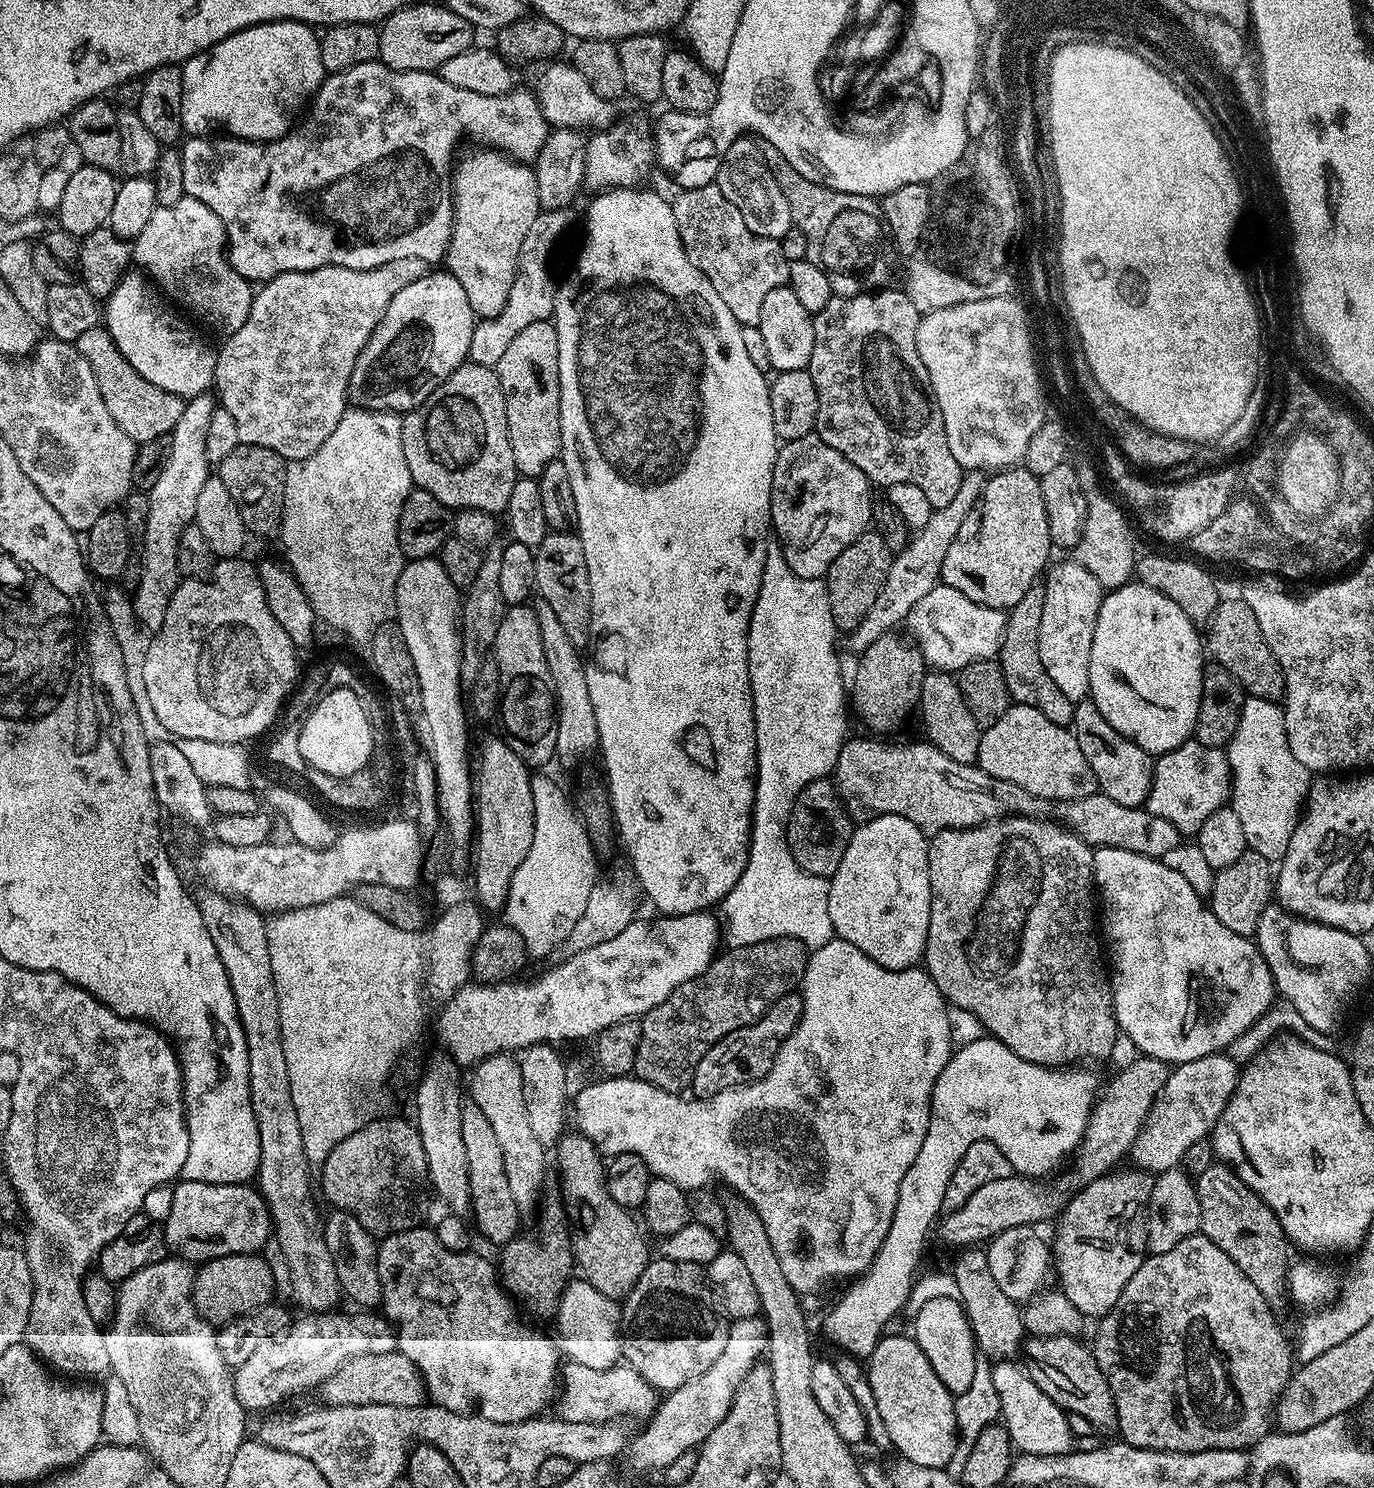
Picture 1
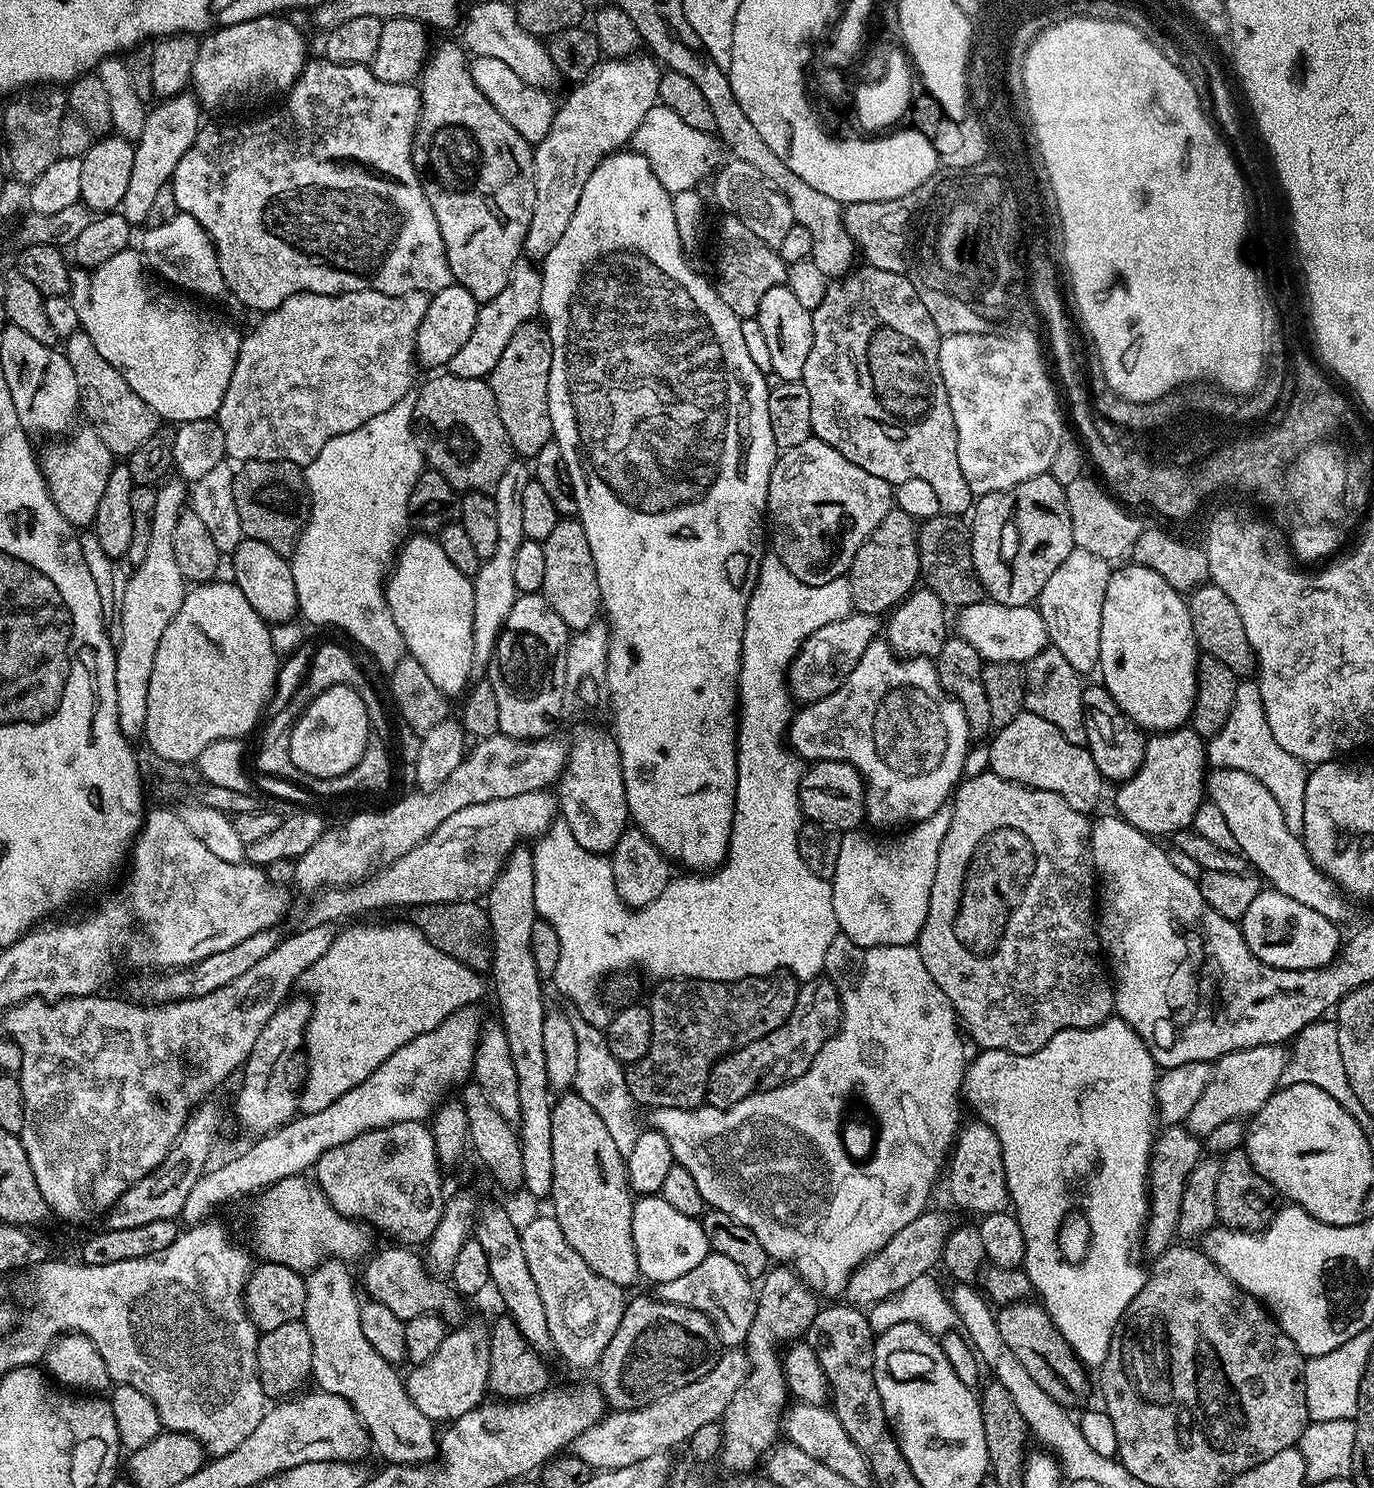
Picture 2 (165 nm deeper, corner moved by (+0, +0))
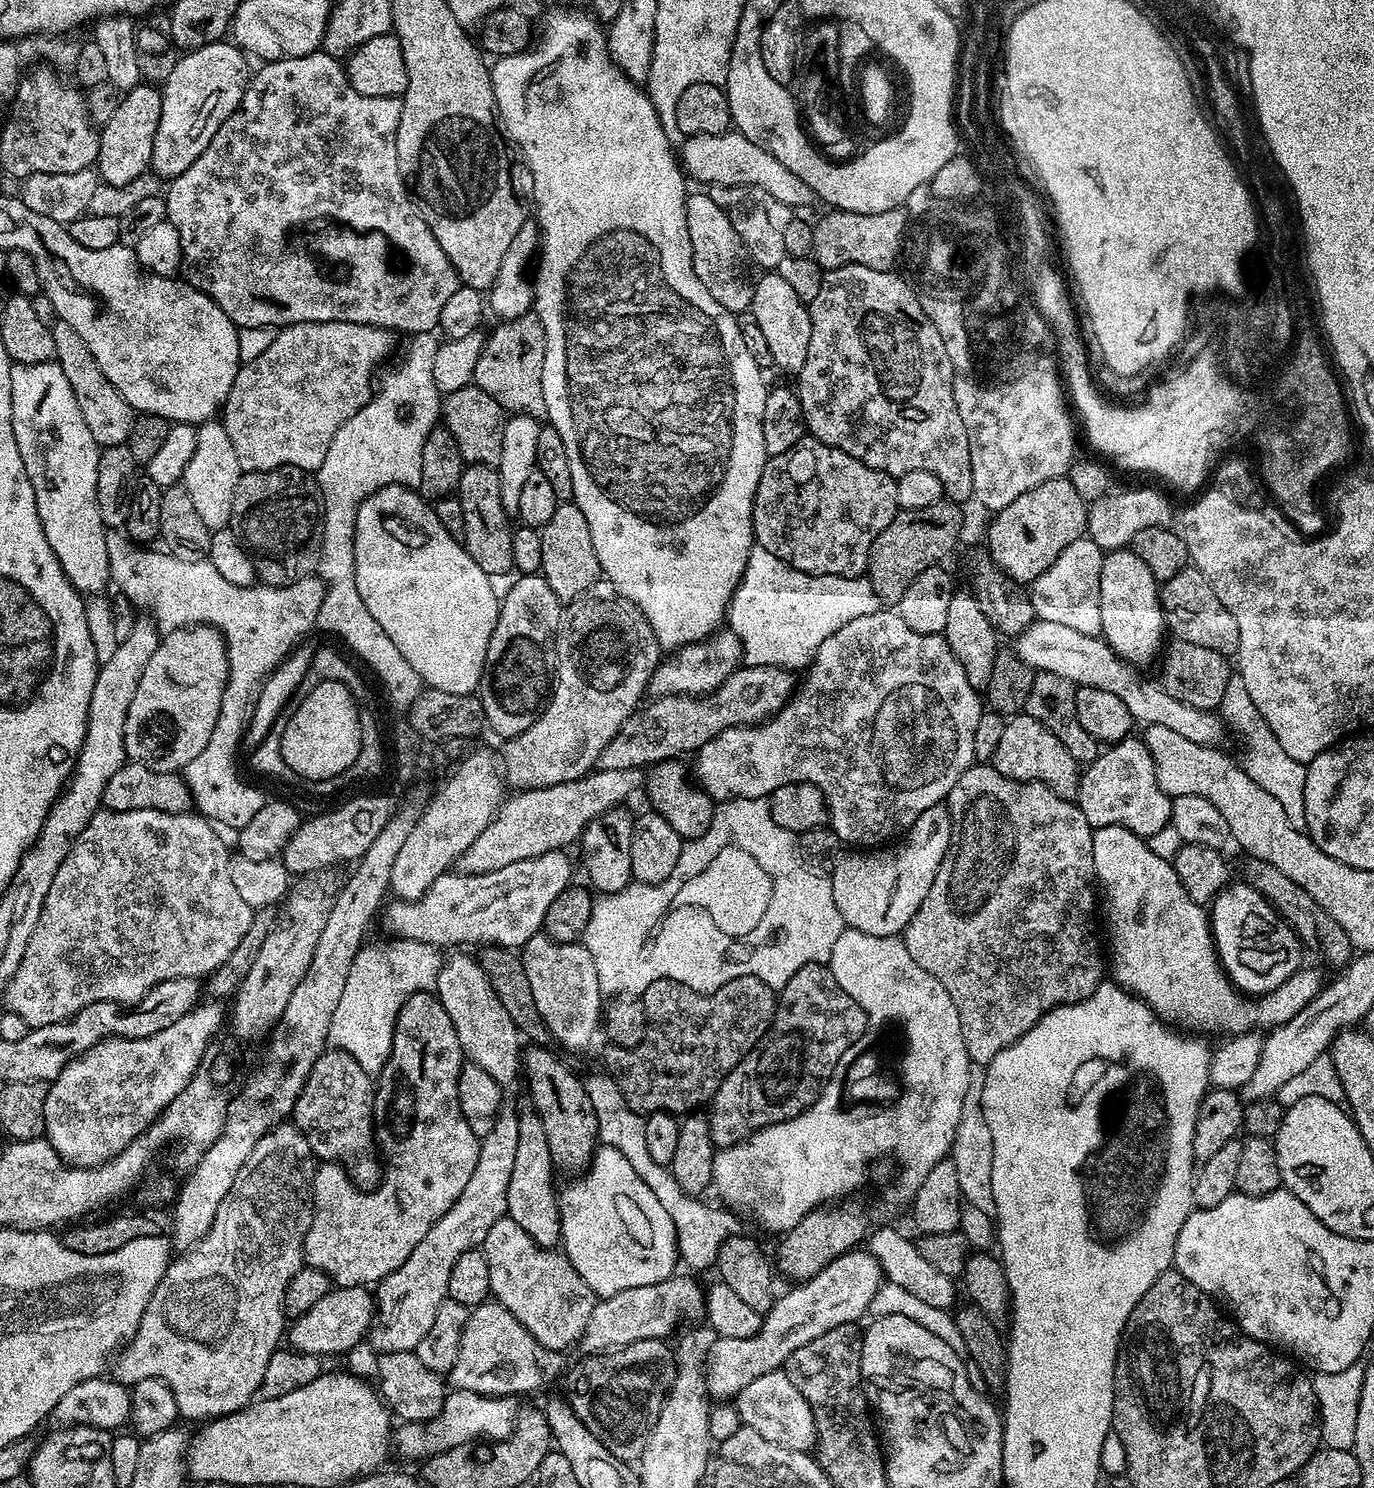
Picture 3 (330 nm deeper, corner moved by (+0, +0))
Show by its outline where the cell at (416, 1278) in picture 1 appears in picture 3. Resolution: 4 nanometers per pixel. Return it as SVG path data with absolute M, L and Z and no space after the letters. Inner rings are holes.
M333 1287L310 1310L291 1321L286 1340L297 1352L327 1358L331 1352L348 1352L360 1339L369 1335L374 1315L374 1296L367 1287Z

